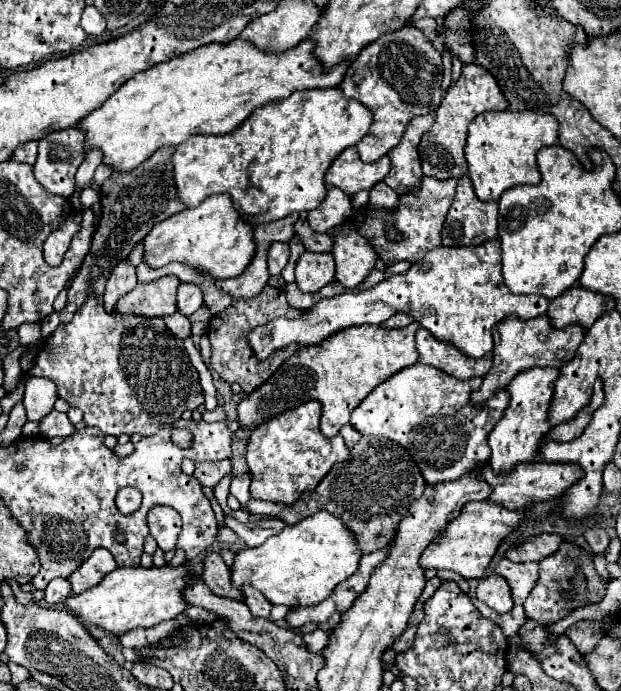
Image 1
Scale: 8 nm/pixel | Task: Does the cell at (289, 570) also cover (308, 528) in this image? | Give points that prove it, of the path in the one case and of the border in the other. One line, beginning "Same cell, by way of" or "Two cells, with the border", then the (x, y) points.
Same cell, by way of (291, 539)

